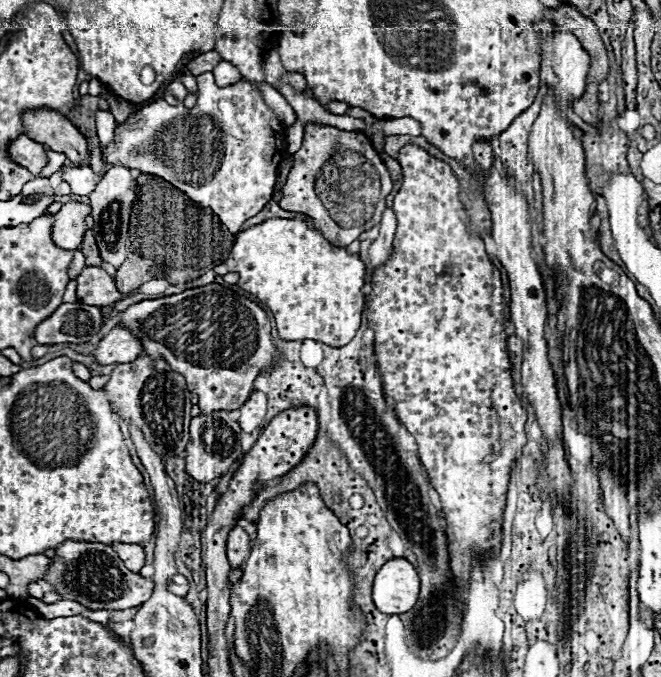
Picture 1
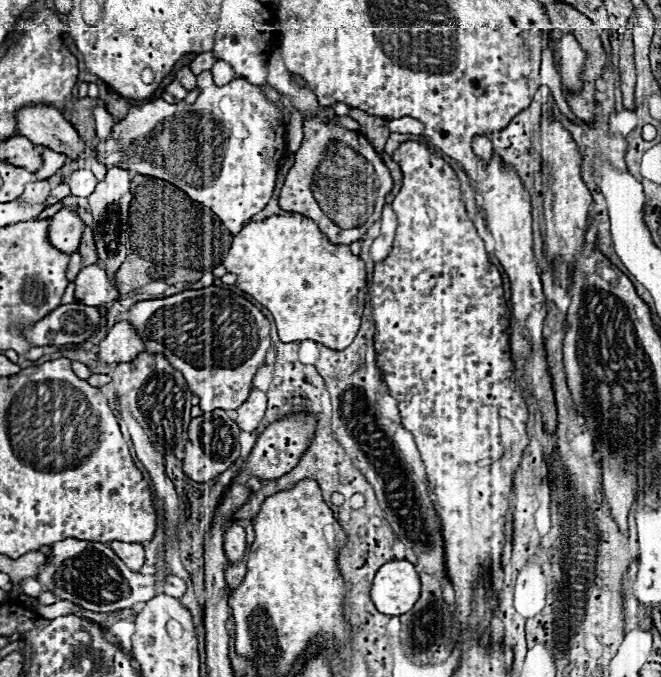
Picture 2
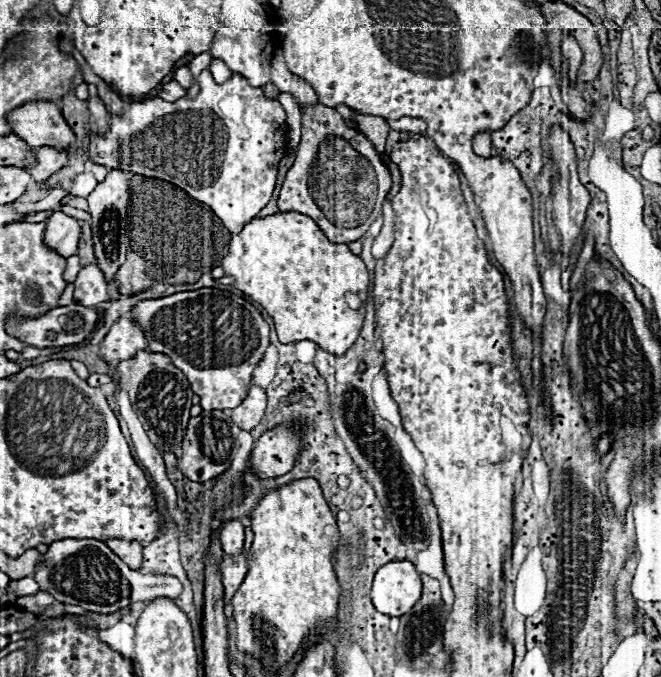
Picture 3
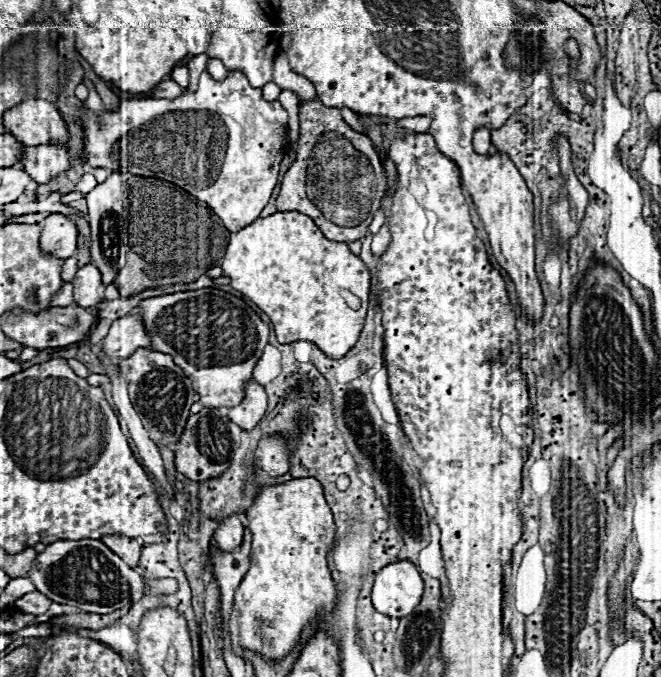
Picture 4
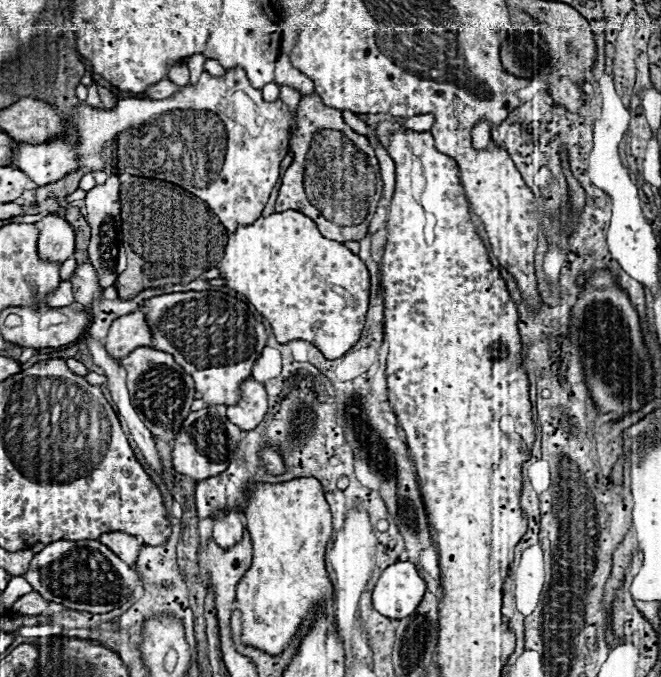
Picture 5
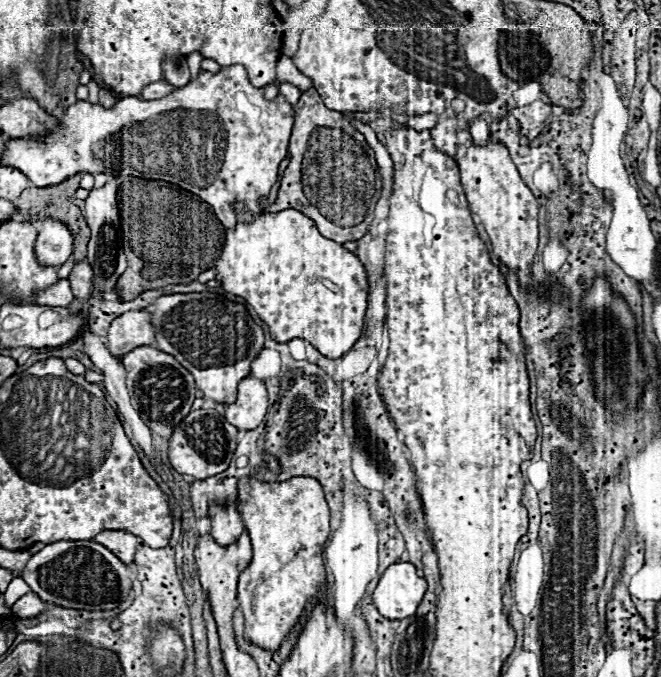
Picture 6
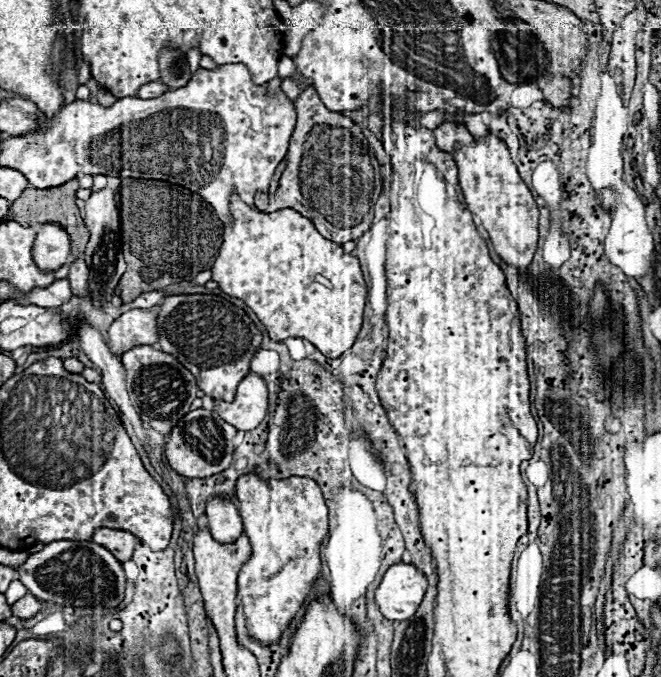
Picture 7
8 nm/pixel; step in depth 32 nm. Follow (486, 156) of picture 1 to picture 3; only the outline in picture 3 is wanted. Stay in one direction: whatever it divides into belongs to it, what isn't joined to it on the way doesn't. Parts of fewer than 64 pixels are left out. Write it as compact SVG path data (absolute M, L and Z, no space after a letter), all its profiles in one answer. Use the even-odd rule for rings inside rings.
M478 132L474 136L474 152L478 156L490 156L492 154L492 142L490 142L490 132Z

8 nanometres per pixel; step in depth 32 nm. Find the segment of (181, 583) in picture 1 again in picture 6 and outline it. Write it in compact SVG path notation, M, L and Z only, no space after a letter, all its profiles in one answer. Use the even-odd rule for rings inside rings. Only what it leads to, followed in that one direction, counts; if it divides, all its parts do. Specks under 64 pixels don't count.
M58 540L46 544L40 552L32 554L20 578L46 602L54 602L64 608L82 610L112 610L118 608L132 586L126 564L116 560L108 548L94 540Z

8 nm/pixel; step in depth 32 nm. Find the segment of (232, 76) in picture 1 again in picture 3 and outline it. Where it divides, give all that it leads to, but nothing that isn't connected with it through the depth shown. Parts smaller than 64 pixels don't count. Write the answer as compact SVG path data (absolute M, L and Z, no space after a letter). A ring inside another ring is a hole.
M212 60L212 64L210 64L208 70L212 72L212 76L214 76L214 80L216 80L218 84L222 84L224 80L228 80L228 76L232 76L230 68L228 68L222 60Z

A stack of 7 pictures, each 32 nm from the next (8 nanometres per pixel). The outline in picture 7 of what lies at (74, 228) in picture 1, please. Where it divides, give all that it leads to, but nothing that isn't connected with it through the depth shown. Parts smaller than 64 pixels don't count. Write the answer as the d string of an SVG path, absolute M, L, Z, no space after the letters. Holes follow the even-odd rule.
M40 224L36 228L40 232L32 246L32 258L40 270L54 272L64 266L70 256L70 238L64 228L56 224Z

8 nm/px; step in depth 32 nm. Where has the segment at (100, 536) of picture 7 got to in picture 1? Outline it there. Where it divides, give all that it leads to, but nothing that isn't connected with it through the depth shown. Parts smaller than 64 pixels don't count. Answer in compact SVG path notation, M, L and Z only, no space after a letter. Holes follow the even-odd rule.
M114 542L112 548L118 552L118 556L124 560L126 568L132 572L140 572L140 568L144 566L144 548L140 544L122 544L122 542Z

